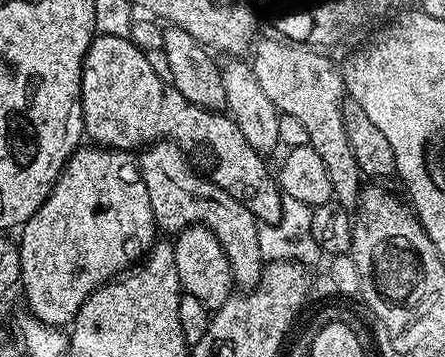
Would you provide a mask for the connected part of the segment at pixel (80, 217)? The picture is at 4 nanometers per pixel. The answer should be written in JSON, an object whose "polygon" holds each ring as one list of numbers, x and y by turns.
{"polygon":[[99,145,77,147,54,189,34,217,23,223,20,233,19,286,24,287,27,310,40,323,51,327,63,328,71,324,90,293,117,278,125,268,151,251,153,243,157,242,154,209,150,209,150,193,146,193,146,181,140,175,137,156,130,151,113,151,111,147]]}

